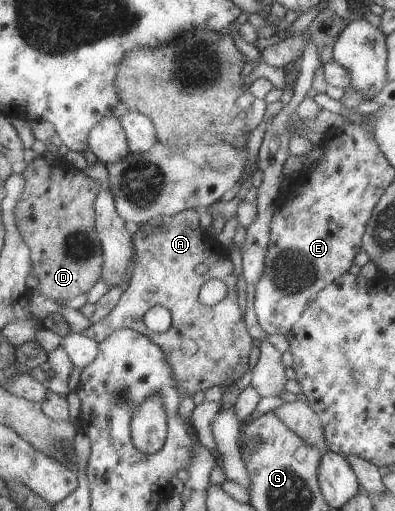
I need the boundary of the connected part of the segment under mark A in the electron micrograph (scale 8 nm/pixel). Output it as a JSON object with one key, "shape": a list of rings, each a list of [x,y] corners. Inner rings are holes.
{"shape":[[[199,210],[161,216],[159,220],[142,226],[134,234],[134,240],[137,268],[129,290],[109,318],[93,323],[82,333],[100,343],[119,329],[135,329],[150,336],[166,349],[171,364],[175,366],[175,376],[179,376],[179,388],[184,399],[201,390],[209,390],[211,386],[233,386],[245,379],[247,370],[251,368],[251,350],[260,343],[251,336],[245,312],[243,314],[239,304],[239,276],[230,250],[214,233],[203,228]],[[199,264],[206,264],[208,273],[197,274]],[[213,278],[224,280],[230,286],[229,296],[217,306],[206,305],[201,300],[203,287]],[[159,305],[169,308],[174,316],[173,328],[163,333],[151,330],[145,322],[149,310]]]}

